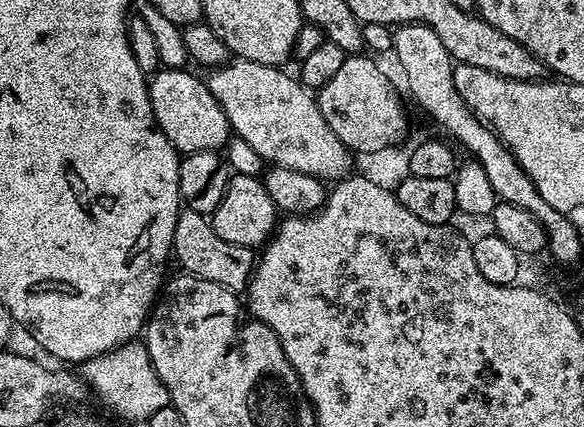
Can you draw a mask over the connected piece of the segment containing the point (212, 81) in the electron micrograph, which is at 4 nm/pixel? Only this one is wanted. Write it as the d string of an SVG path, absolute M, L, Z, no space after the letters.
M230 60L224 66L215 66L209 71L210 75L205 75L204 81L207 88L212 92L212 96L216 96L216 100L220 104L220 108L224 108L224 116L230 121L231 131L247 141L265 159L267 163L275 166L283 166L284 168L292 168L296 172L304 172L311 174L323 180L341 180L351 173L350 158L351 151L346 149L343 142L336 136L336 132L332 132L332 128L328 128L328 120L324 120L324 116L318 107L318 99L307 87L303 86L297 77L294 78L290 74L285 74L285 69L277 66L269 66L268 64L256 64L252 60Z

